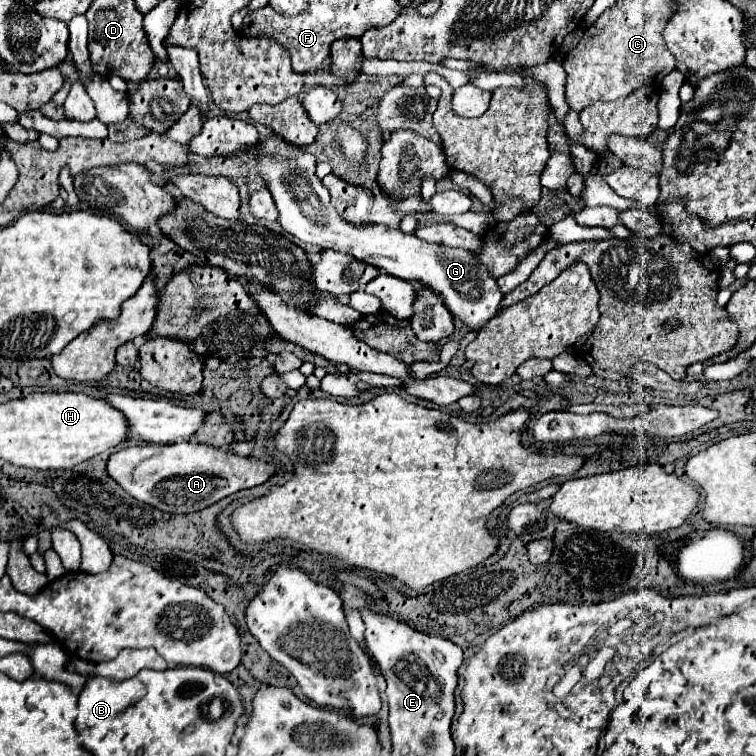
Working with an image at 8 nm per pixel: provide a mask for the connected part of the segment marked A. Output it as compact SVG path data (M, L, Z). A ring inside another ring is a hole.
M195 441L173 445L137 445L109 457L109 475L137 501L169 513L195 513L237 491L257 487L277 473L275 463L255 457L239 457L229 449L219 449Z

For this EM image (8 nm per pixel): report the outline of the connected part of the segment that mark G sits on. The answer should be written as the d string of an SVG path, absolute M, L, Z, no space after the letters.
M271 135L267 141L257 145L255 155L259 161L259 173L277 201L279 221L287 233L303 243L353 255L357 261L383 269L393 277L417 281L429 287L433 293L443 297L447 309L457 313L471 331L479 331L495 317L503 293L497 287L497 279L481 261L475 259L473 253L459 247L453 249L447 245L427 243L417 235L403 233L401 229L385 225L353 225L345 221L335 207L331 207L329 193L321 185L321 179L315 177L315 157L281 141L277 135Z

